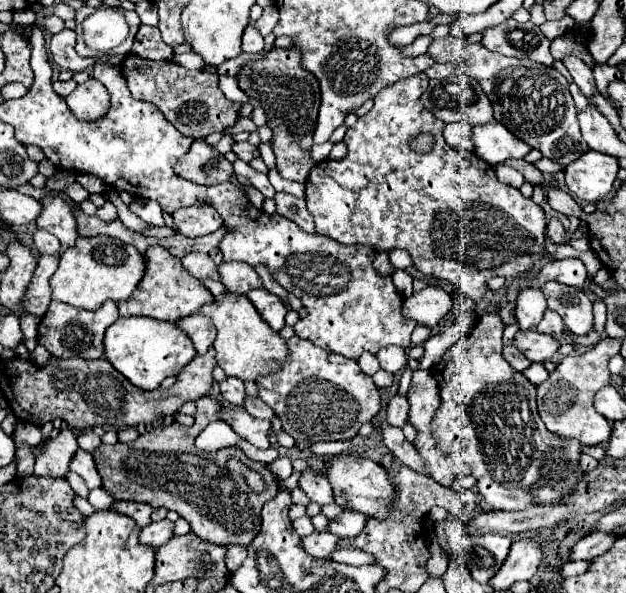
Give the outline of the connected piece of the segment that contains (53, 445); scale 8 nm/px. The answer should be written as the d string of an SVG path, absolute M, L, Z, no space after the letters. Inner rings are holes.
M71 429L61 431L55 439L45 439L41 453L35 457L35 473L45 477L65 477L69 471L69 459L73 459L73 451L77 449L77 439Z

